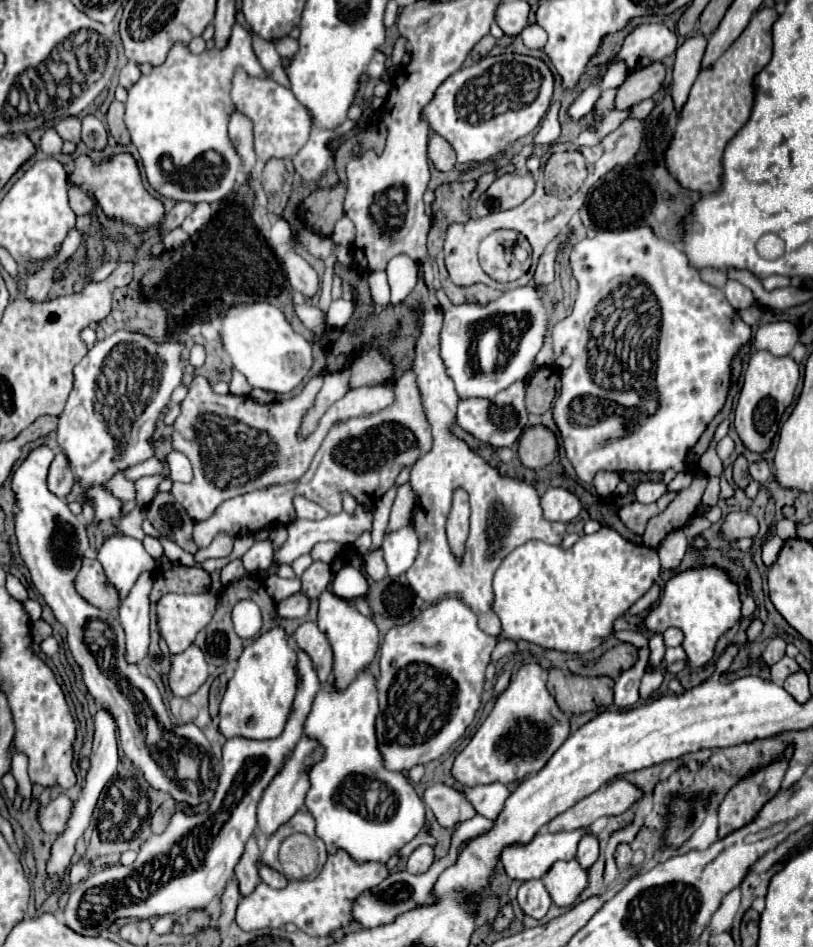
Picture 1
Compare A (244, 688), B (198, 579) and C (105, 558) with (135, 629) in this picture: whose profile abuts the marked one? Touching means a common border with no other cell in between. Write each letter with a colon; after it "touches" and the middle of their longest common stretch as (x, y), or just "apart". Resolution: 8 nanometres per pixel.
A: apart
B: touches (151, 588)
C: touches (135, 583)

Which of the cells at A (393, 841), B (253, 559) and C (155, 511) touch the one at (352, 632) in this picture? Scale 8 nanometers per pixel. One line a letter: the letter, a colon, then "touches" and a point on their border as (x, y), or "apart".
A: touches (350, 682)
B: apart
C: apart

